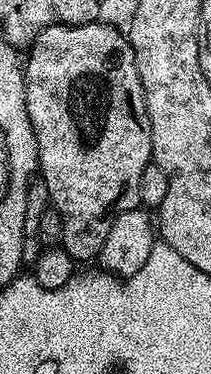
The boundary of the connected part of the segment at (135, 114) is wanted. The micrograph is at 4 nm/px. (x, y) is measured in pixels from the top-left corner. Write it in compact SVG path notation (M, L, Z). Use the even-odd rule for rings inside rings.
M100 21L86 23L85 25L53 23L31 42L31 46L26 52L23 84L25 85L25 101L27 102L29 121L33 125L33 133L39 150L37 171L44 185L48 187L50 206L54 207L55 212L61 217L61 225L63 226L61 246L64 247L69 253L69 257L73 260L94 260L99 254L101 245L105 245L105 237L109 237L109 229L113 225L113 221L121 213L136 210L140 206L141 173L145 173L148 163L152 162L153 159L151 153L151 122L147 112L145 93L141 85L141 73L137 69L135 50L131 48L130 38L124 32L119 31L117 28L111 28L109 24Z

